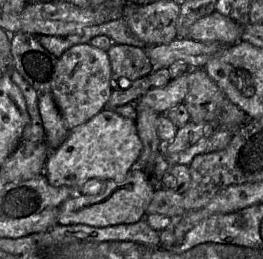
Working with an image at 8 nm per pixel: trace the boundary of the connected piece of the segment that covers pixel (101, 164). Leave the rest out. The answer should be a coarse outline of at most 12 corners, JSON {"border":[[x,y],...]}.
{"border":[[104,108],[52,150],[44,175],[77,191],[121,180],[142,150],[135,121]]}

